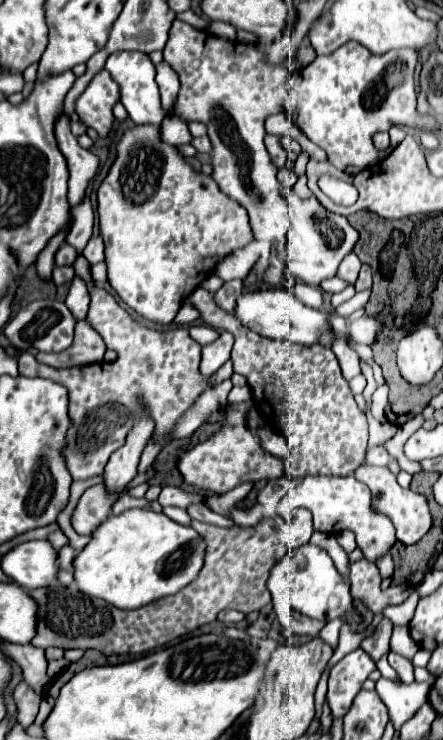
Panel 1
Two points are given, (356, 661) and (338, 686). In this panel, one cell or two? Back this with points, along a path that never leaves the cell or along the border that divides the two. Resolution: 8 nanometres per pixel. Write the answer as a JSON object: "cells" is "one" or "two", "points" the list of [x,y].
{"cells":"one","points":[[346,684]]}

